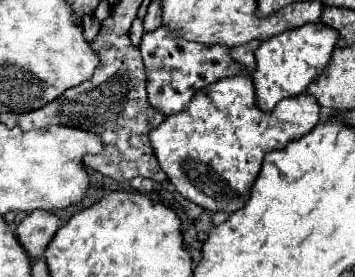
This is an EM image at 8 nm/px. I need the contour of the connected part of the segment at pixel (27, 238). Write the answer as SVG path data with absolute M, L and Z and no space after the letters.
M32 211L16 225L16 237L22 243L28 257L40 257L48 243L52 241L54 233L62 225L60 217L48 211Z

